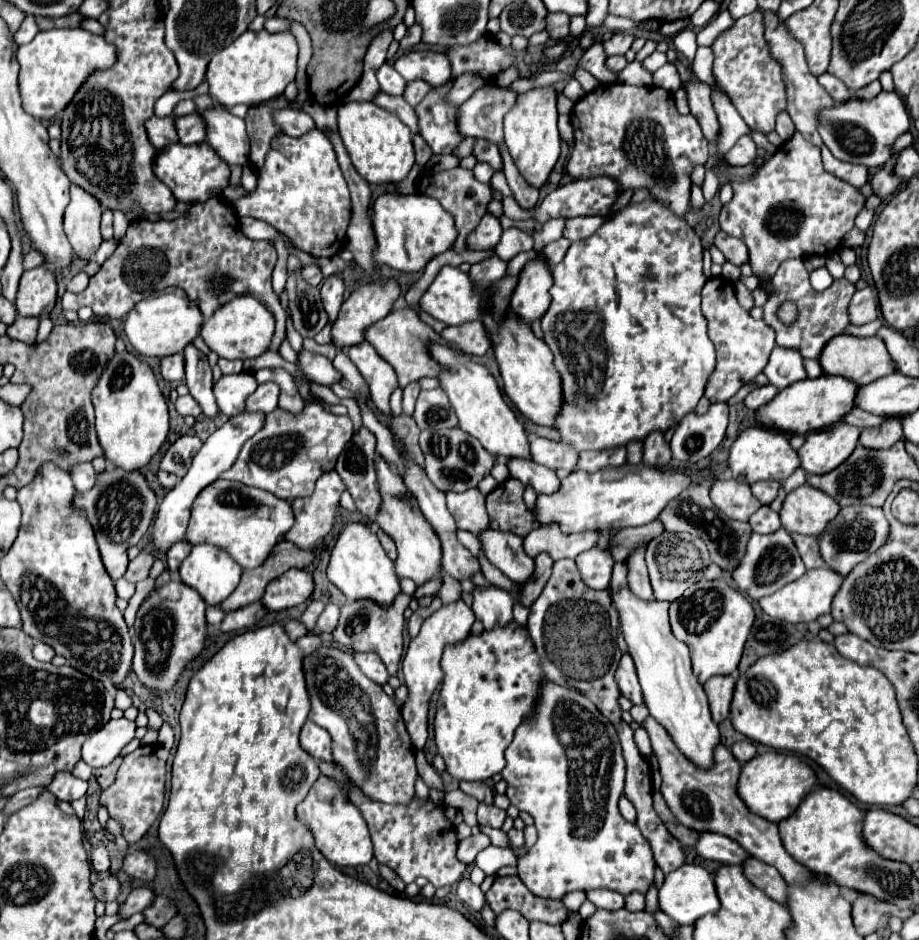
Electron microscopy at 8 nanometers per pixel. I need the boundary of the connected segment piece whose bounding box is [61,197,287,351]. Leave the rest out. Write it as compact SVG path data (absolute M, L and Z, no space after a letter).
M211 197L205 203L197 203L191 207L189 217L173 219L173 221L157 221L149 223L145 219L129 223L125 239L117 245L115 253L101 265L101 269L89 279L89 287L83 293L65 293L61 297L65 311L79 311L81 307L91 307L97 317L109 319L123 319L137 301L147 299L153 291L163 291L167 287L181 287L187 297L201 309L201 315L207 319L211 317L213 309L231 301L235 295L249 295L263 303L275 317L275 335L269 345L269 351L279 351L281 343L285 341L285 309L279 303L277 293L271 287L271 273L277 261L275 249L267 241L251 241L239 229L239 219L221 197Z

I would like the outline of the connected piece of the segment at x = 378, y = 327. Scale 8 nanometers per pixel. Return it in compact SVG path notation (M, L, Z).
M411 307L399 309L399 311L391 311L385 319L377 321L371 325L371 329L365 331L365 341L371 343L375 347L375 351L393 365L397 377L399 377L399 387L407 387L409 383L421 379L421 377L435 377L439 373L439 365L435 365L435 361L431 361L425 345L431 341L439 341L445 343L429 325L421 323L417 317L417 311Z

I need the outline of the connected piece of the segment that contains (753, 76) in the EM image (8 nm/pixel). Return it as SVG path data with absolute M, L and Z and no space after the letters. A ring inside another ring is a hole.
M751 13L733 27L723 31L711 45L715 61L713 61L713 77L715 89L725 93L743 121L751 131L759 131L767 135L775 129L775 117L785 109L785 87L781 81L781 69L771 55L767 53L767 43L763 41L763 17L761 13Z

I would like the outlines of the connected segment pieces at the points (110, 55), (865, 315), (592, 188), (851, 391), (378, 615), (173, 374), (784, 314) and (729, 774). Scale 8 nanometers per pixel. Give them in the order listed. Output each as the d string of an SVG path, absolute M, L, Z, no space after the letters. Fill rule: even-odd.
M79 27L77 29L49 29L49 31L39 31L31 43L19 45L17 61L21 65L19 91L23 99L23 109L35 119L53 119L57 113L63 111L63 105L71 101L71 97L75 95L75 89L79 89L79 85L87 79L87 73L91 73L91 69L107 69L115 63L115 45L107 43L101 35L93 35Z
M865 287L861 291L855 291L851 305L849 305L849 317L853 325L865 325L875 321L879 315L879 301L877 291L871 287Z
M579 179L579 181L571 181L559 189L555 189L553 193L549 193L545 197L545 201L541 203L541 207L535 207L531 211L523 211L513 197L505 197L503 205L505 205L505 215L513 221L521 221L521 219L537 219L539 223L545 223L547 219L553 217L579 217L579 215L607 215L609 207L613 205L613 201L617 199L619 189L615 189L615 181L607 179Z
M821 375L817 379L805 379L779 391L769 405L759 409L757 421L769 429L777 429L789 435L807 435L815 429L827 429L839 423L841 417L851 413L851 409L855 407L857 389L859 387L855 385L855 381L847 381L843 377Z
M399 593L389 607L381 607L379 603L369 599L345 603L341 607L339 623L333 631L335 643L353 651L375 651L387 665L389 675L395 675L403 655L403 625L405 625L403 611L409 607L409 603L411 603L411 597L405 593Z
M175 353L161 359L161 377L165 381L179 381L183 379L183 353Z
M783 301L783 305L779 305L777 309L777 319L783 323L783 325L793 325L799 317L799 311L797 311L797 305L795 301Z
M647 717L641 723L641 727L649 733L649 739L653 745L653 755L659 761L659 773L663 777L663 785L661 785L663 799L681 825L687 825L695 831L711 829L715 833L727 835L729 839L737 841L749 855L779 869L779 873L783 875L783 879L787 883L799 883L799 881L809 879L811 873L807 873L807 869L803 865L799 865L785 851L779 831L777 831L777 823L749 811L749 807L739 797L737 781L739 781L741 765L739 765L739 761L735 761L735 757L731 755L731 751L725 745L719 745L719 749L715 751L715 761L717 761L715 769L711 769L711 773L707 773L705 769L695 769L695 765L691 765L679 753L679 749L675 749L675 743L671 741L671 737L667 737L667 731L653 717Z

